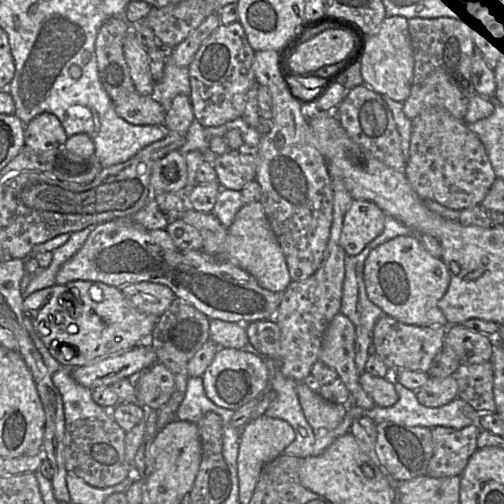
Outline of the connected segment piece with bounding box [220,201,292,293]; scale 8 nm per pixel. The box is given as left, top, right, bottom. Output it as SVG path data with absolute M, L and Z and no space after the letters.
M260 201L244 204L237 212L233 223L227 228L225 249L220 255L250 273L256 278L262 288L269 291L282 293L292 281L288 272L285 256Z

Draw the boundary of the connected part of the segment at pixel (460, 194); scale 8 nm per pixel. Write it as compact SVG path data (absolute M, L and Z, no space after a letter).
M433 108L424 110L412 120L410 156L403 171L420 199L434 200L458 211L481 204L496 178L484 144L468 128L465 120L458 119L445 110Z

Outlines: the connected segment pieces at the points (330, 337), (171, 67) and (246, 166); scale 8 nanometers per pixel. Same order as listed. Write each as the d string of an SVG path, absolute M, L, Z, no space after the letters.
M343 313L330 322L319 352L319 360L334 369L350 392L350 403L364 410L375 406L359 383L355 364L356 327Z
M165 57L166 64L163 77L154 83L152 98L159 102L167 112L173 99L178 94L185 94L190 97L191 86L188 67L177 66L172 57Z
M243 143L238 150L217 155L212 165L221 189L241 191L247 183L255 179L258 159L254 149L246 149Z

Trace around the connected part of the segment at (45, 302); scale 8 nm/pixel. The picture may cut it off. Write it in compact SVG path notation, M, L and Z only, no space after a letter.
M75 280L37 290L23 299L23 312L31 320L35 333L50 354L64 367L90 365L147 341L159 318L139 311L124 296L121 288L87 280Z

